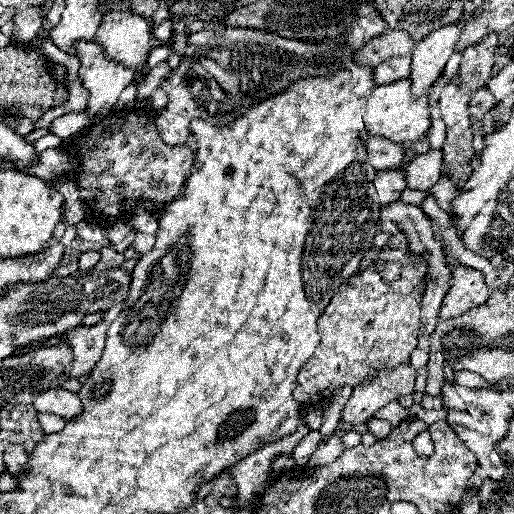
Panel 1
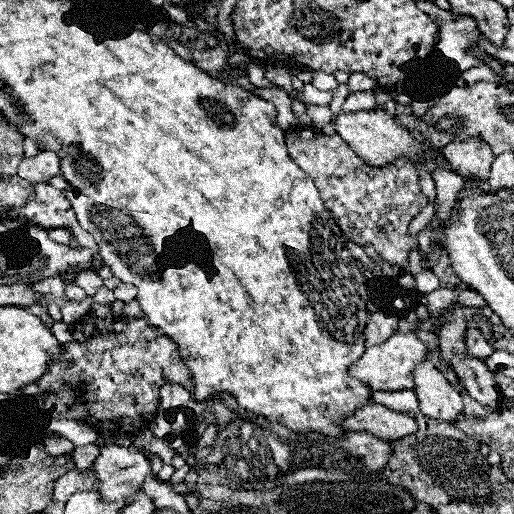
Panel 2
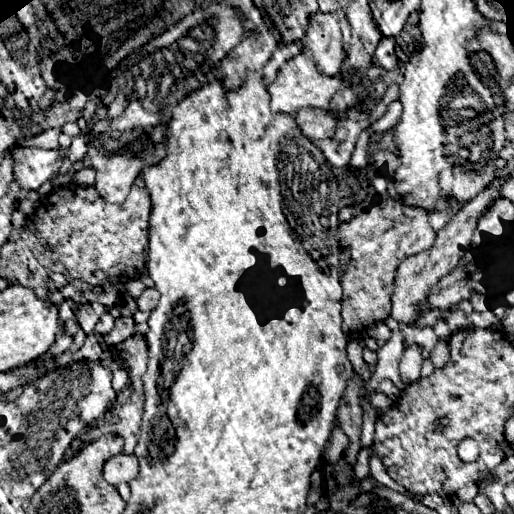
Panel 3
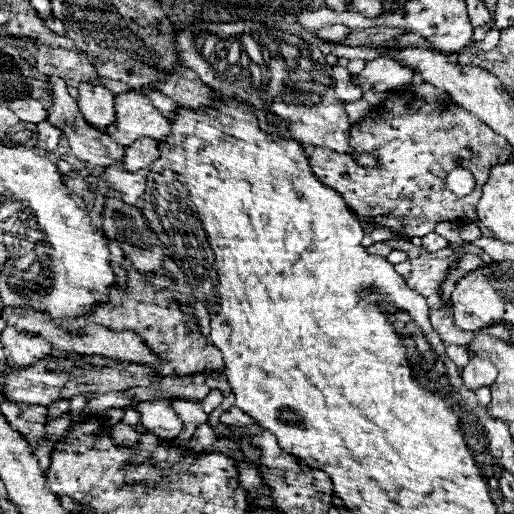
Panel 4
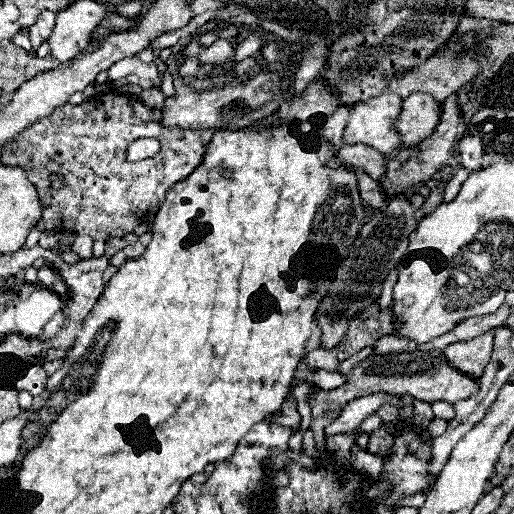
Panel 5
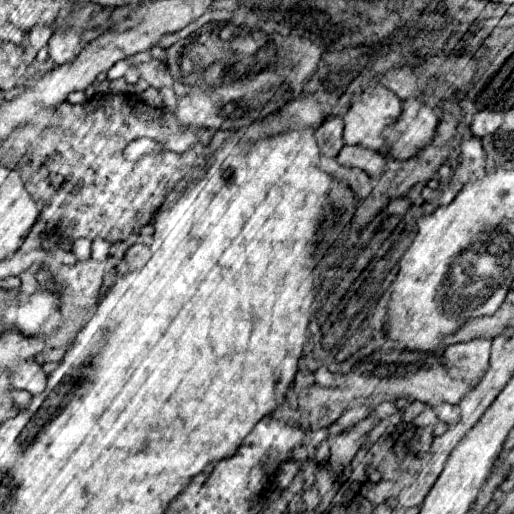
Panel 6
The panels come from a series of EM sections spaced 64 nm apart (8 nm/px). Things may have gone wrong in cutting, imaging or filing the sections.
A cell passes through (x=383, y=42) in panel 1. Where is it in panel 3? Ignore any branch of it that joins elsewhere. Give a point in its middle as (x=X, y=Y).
(x=252, y=54)

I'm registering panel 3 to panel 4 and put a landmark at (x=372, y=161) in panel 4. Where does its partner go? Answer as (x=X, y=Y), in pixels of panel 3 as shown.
(x=105, y=222)

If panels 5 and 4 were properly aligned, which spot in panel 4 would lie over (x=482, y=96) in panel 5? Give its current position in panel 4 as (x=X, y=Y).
(x=39, y=93)

